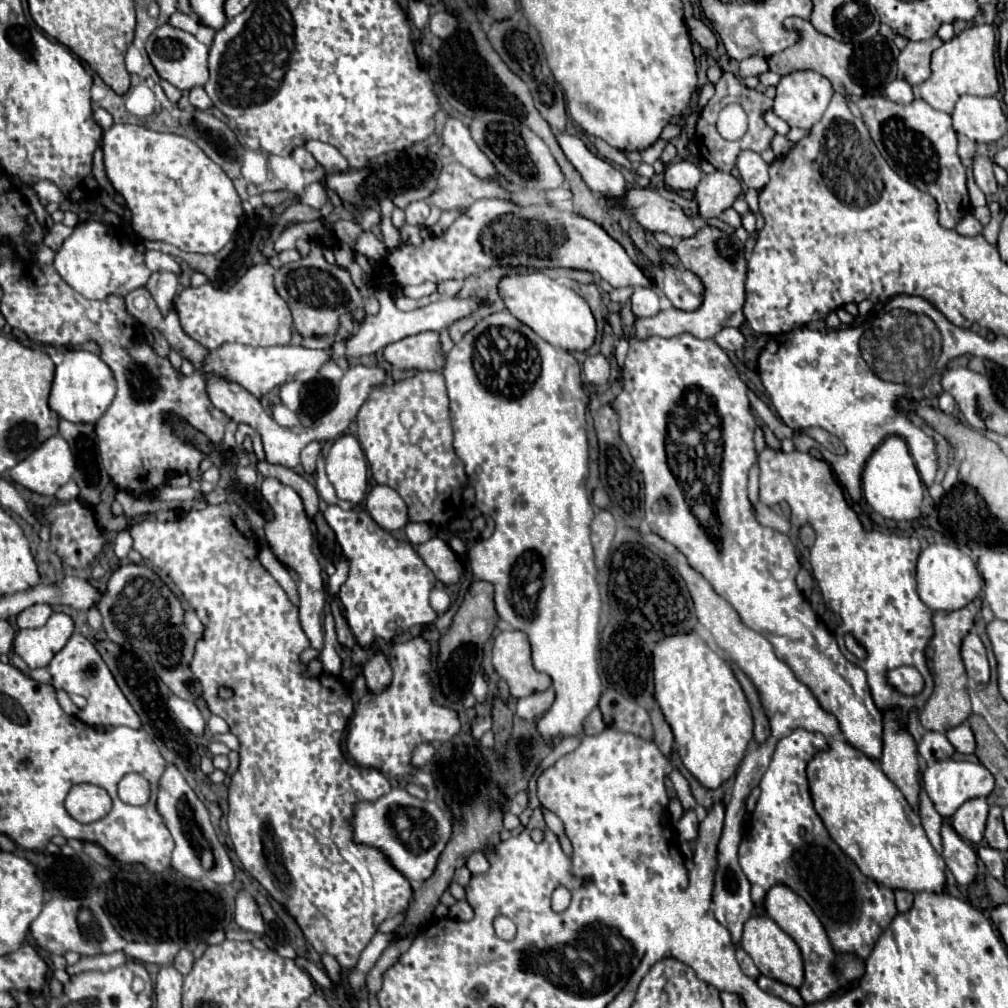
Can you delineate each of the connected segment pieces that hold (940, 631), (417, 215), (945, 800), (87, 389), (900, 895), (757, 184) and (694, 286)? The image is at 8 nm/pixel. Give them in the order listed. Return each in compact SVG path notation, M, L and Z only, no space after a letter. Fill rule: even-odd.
M976 598L970 602L966 608L960 608L956 612L934 612L934 638L930 640L930 670L934 676L934 692L926 706L920 712L920 722L926 730L936 730L936 732L946 732L958 724L962 724L970 714L970 696L966 688L966 670L964 662L960 656L960 646L964 636L970 632L974 626L974 618L978 616L982 602ZM970 606L970 608L968 608Z
M424 200L410 202L410 204L406 206L406 222L408 222L408 224L422 226L424 220L428 218L428 214L430 214L430 204L424 202Z
M948 758L942 762L934 762L924 770L924 788L930 796L930 800L934 802L936 812L942 818L950 818L966 800L978 798L978 796L988 796L994 790L994 776L982 764Z
M68 350L64 354L64 362L56 366L48 406L68 422L94 424L100 418L100 414L104 414L104 410L110 406L114 394L116 394L116 380L110 368L100 360L100 356L86 350Z
M896 890L896 906L898 906L898 912L908 912L912 908L912 902L914 902L914 894L912 892Z
M744 150L740 156L738 156L738 162L736 162L736 168L740 172L740 178L742 182L748 186L748 188L754 188L756 192L760 192L770 176L768 176L768 164L752 150Z
M662 262L664 266L664 294L666 298L674 304L674 308L678 310L698 310L702 304L702 294L704 294L704 284L700 282L700 278L684 268L672 268L666 262Z

